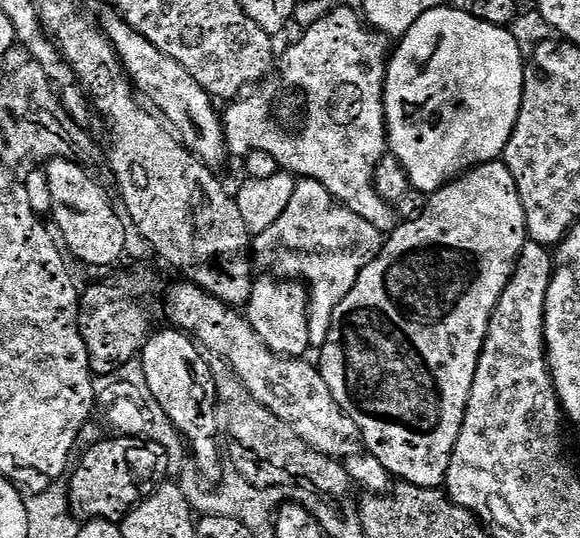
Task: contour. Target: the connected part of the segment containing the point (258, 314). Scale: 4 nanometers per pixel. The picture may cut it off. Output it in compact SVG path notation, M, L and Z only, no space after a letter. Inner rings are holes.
M264 276L252 285L252 294L246 305L246 315L250 326L266 342L271 352L280 356L300 358L304 351L312 348L310 342L310 326L308 325L308 304L310 293L303 283L287 278L273 278Z

